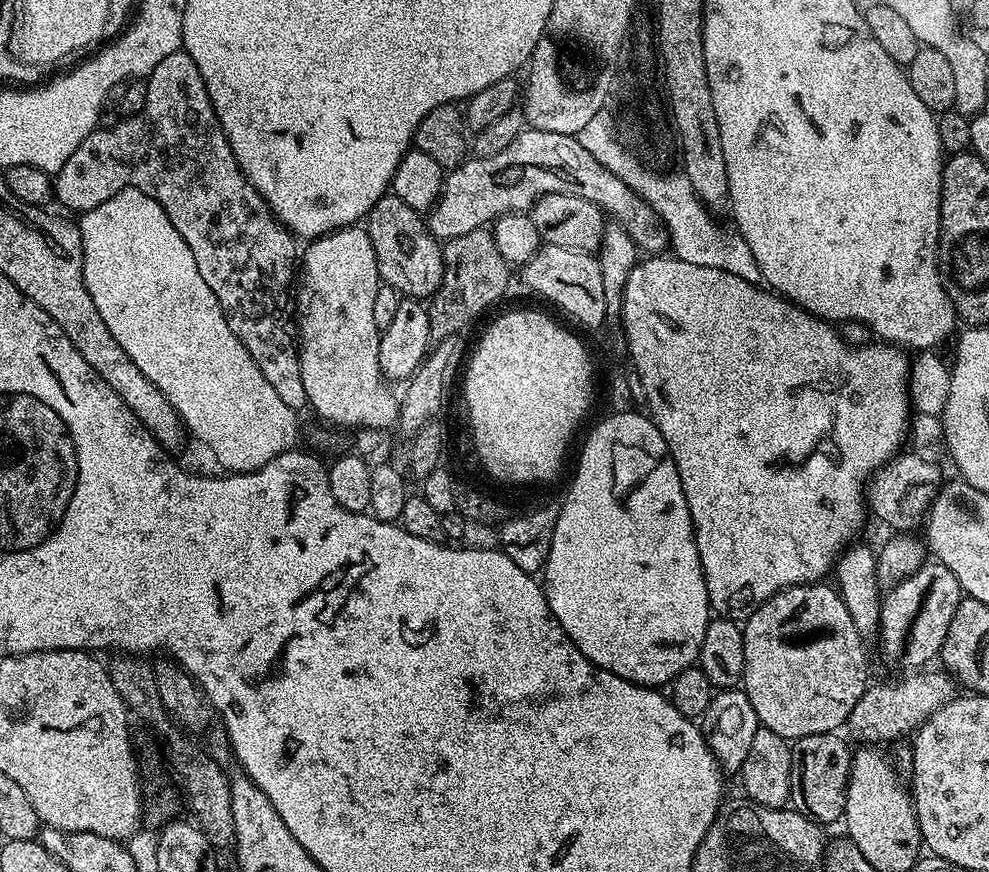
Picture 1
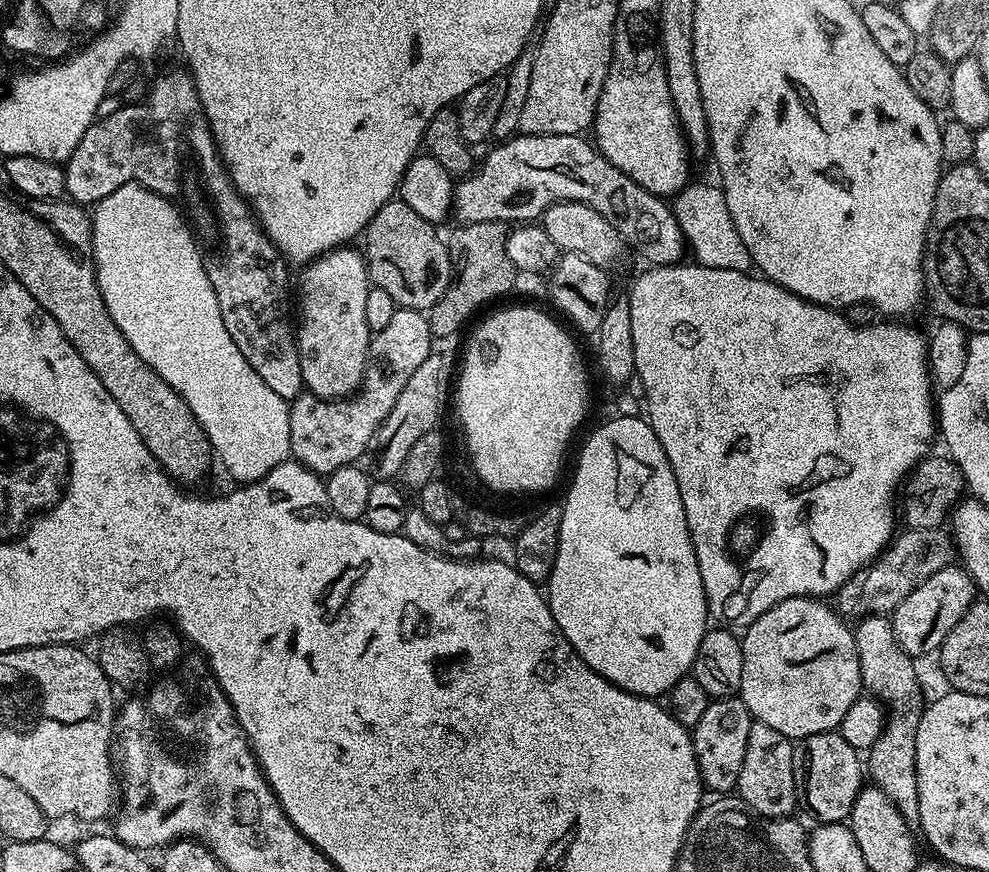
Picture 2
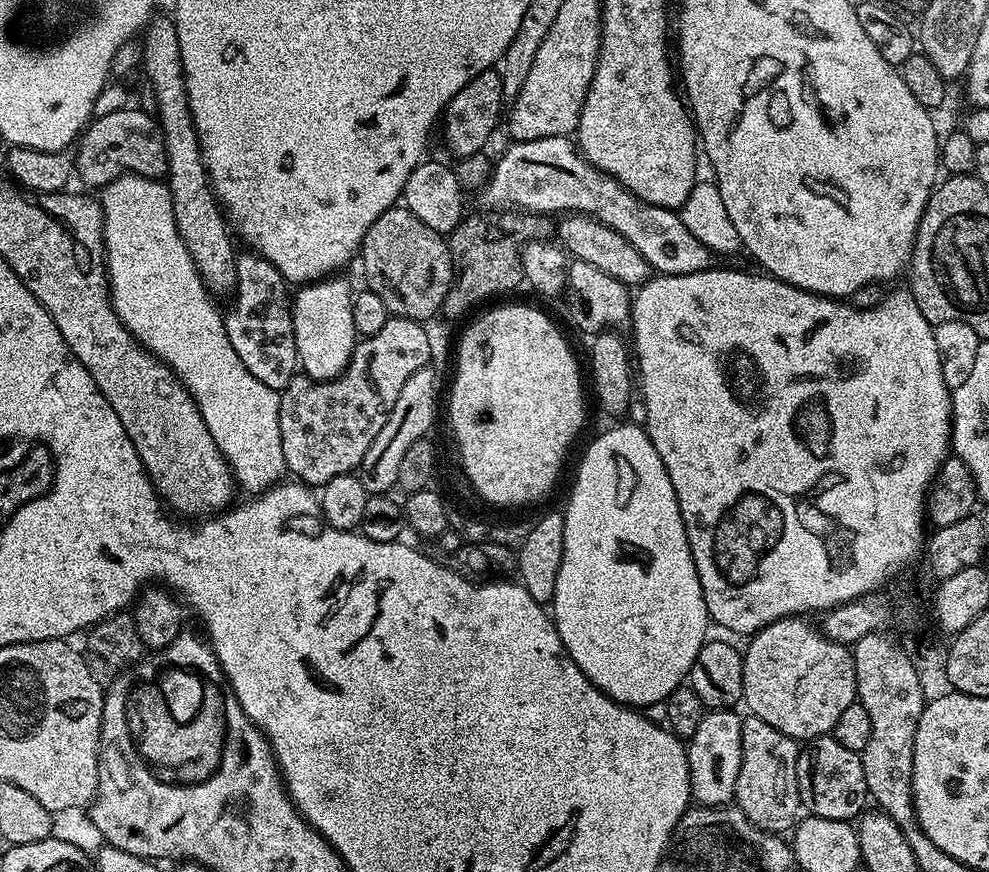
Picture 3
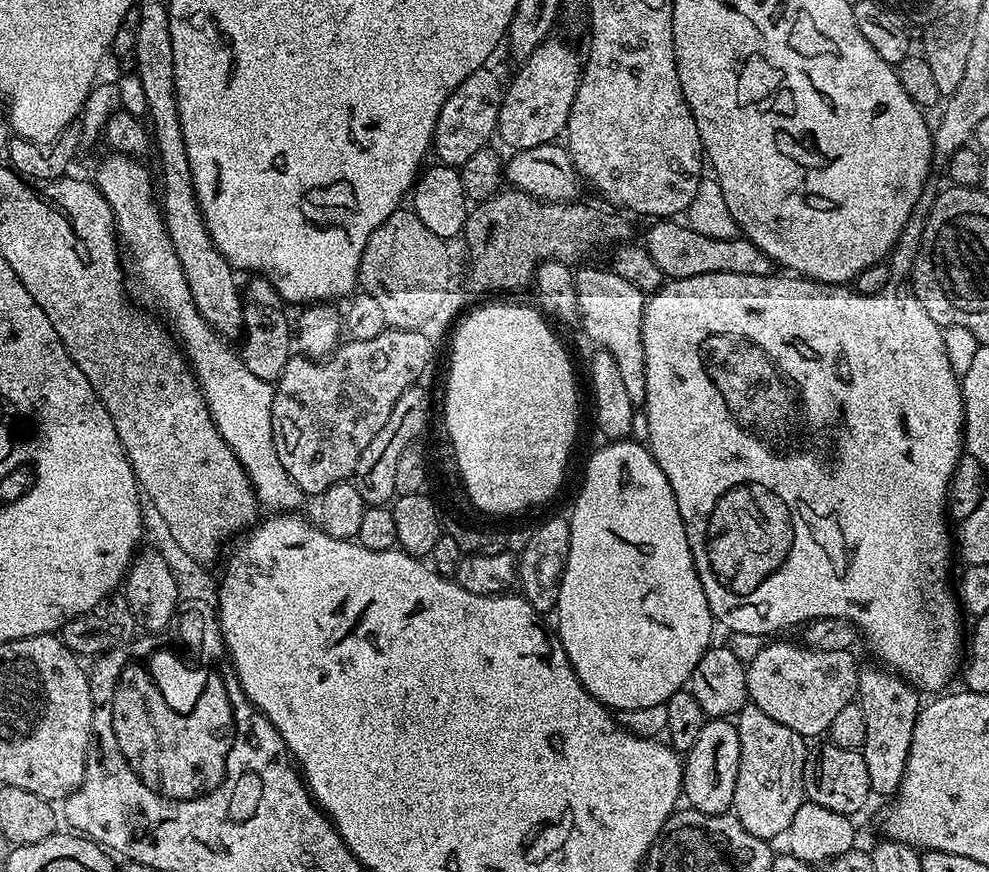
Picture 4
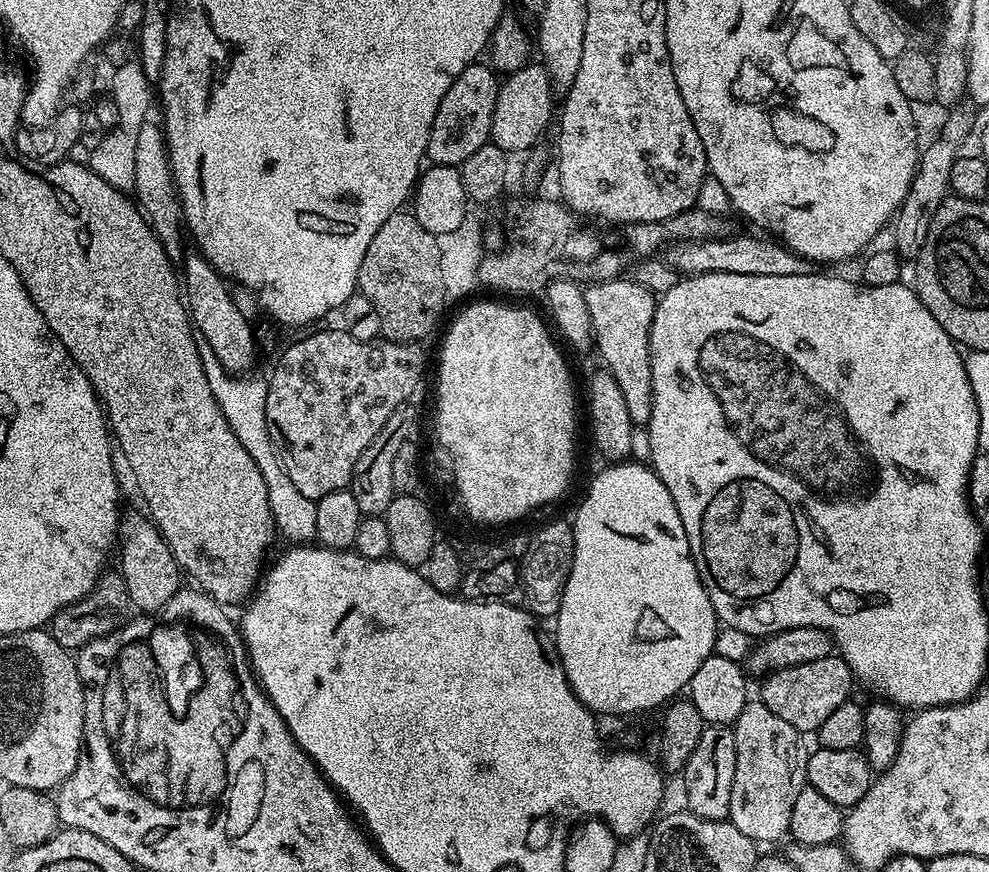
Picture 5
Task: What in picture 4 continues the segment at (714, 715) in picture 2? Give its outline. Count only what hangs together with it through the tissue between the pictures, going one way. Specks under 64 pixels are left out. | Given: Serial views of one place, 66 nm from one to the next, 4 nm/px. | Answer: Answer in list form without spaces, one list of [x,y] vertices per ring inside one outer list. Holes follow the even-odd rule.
[[[728,718],[705,719],[702,731],[698,733],[698,742],[683,757],[684,787],[683,799],[687,807],[702,814],[722,814],[731,809],[734,802],[734,786],[738,782],[738,730]]]

